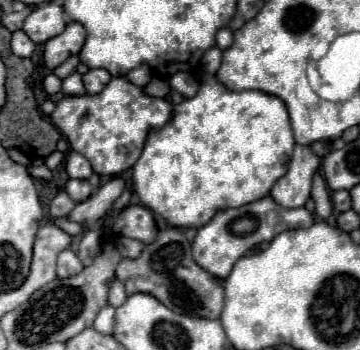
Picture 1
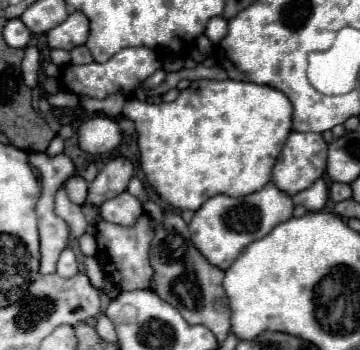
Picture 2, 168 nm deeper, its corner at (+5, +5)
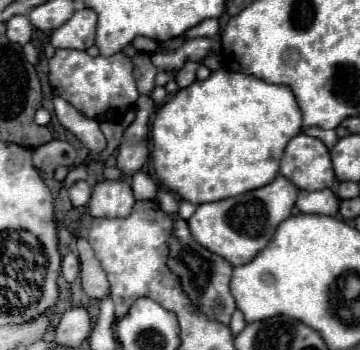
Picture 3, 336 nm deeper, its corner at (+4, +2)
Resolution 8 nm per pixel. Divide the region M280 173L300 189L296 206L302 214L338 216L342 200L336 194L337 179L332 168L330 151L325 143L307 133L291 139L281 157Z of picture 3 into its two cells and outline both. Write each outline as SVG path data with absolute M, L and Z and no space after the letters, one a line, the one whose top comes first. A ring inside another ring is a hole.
M307 133L291 139L281 157L280 173L307 191L335 188L337 179L325 143Z
M335 188L307 191L300 189L296 206L302 214L338 216L342 200L336 194Z

